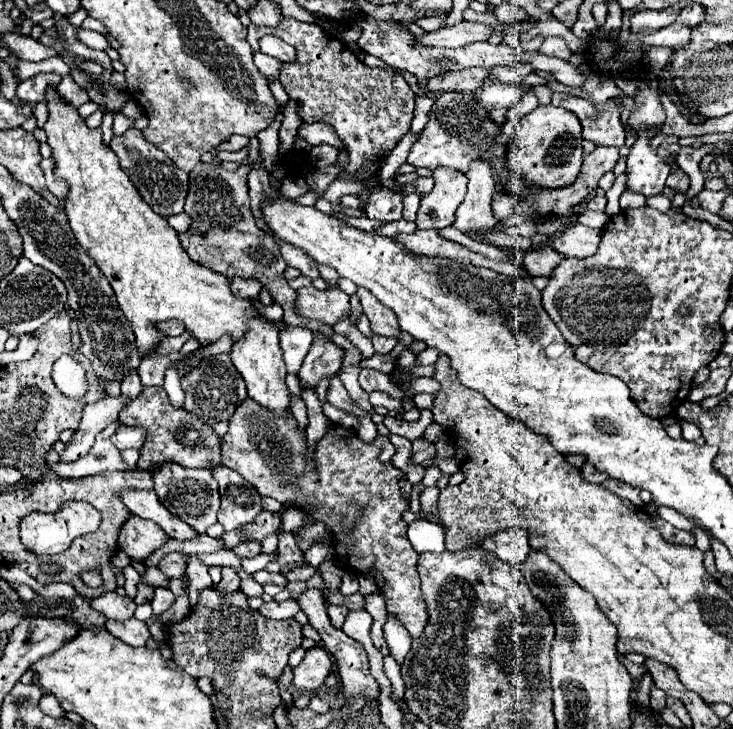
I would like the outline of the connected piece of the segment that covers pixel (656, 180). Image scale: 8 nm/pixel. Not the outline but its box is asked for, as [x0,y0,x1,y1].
[626,130,670,198]

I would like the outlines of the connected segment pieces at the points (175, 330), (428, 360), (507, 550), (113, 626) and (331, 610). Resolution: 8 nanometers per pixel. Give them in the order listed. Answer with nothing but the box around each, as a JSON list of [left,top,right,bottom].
[[158,320,184,336],[416,348,440,366],[480,528,532,566],[106,618,150,646],[326,604,348,630]]

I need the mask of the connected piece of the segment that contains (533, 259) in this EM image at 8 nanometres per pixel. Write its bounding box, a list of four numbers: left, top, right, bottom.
[524,246,564,278]

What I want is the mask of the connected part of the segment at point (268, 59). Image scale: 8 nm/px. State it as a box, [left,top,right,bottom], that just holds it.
[254,52,282,82]

